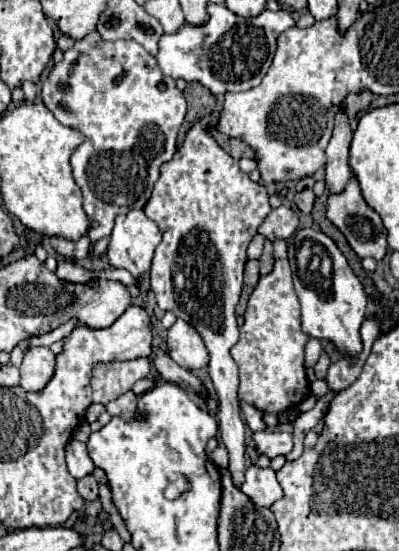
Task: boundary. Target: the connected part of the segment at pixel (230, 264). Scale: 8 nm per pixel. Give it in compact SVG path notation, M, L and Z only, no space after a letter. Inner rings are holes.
M201 119L195 123L183 143L177 147L171 161L161 165L161 175L153 187L153 195L145 205L145 215L153 219L163 231L163 241L155 249L155 257L151 263L151 291L157 297L157 303L163 311L175 313L179 319L187 321L197 329L203 337L205 347L209 351L209 375L219 395L219 433L229 451L229 471L233 475L233 483L241 485L245 475L245 425L241 417L241 407L237 399L237 363L233 361L229 349L239 339L239 327L235 319L237 299L241 295L243 285L243 267L247 261L247 245L257 233L263 219L269 215L269 195L261 183L253 183L247 173L243 173L237 161L227 155L217 141L207 133L207 127L213 125L215 119Z

